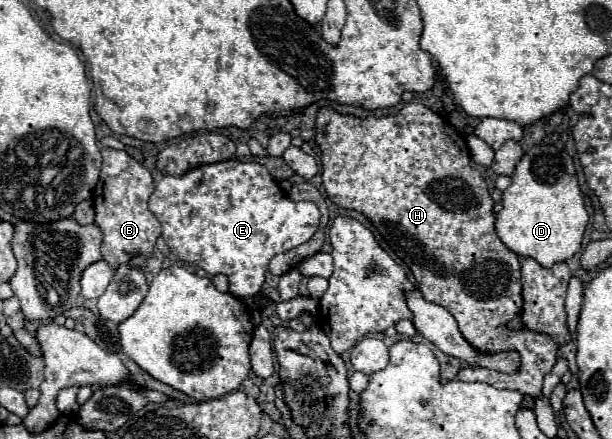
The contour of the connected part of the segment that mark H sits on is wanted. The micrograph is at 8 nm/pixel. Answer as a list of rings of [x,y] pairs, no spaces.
[[[415,102],[405,104],[397,114],[379,118],[357,118],[351,114],[339,114],[333,108],[321,108],[315,118],[315,128],[315,140],[323,162],[323,186],[331,202],[341,208],[363,212],[377,226],[397,256],[411,268],[421,296],[427,302],[447,308],[459,322],[459,330],[467,342],[483,352],[517,350],[521,354],[521,368],[517,374],[469,366],[461,370],[457,378],[465,382],[487,382],[495,388],[519,390],[521,394],[539,398],[543,378],[555,366],[557,344],[547,334],[507,326],[507,322],[511,322],[523,308],[521,264],[517,254],[509,250],[495,232],[493,198],[489,196],[479,170],[469,166],[471,158],[465,138],[439,114]]]

